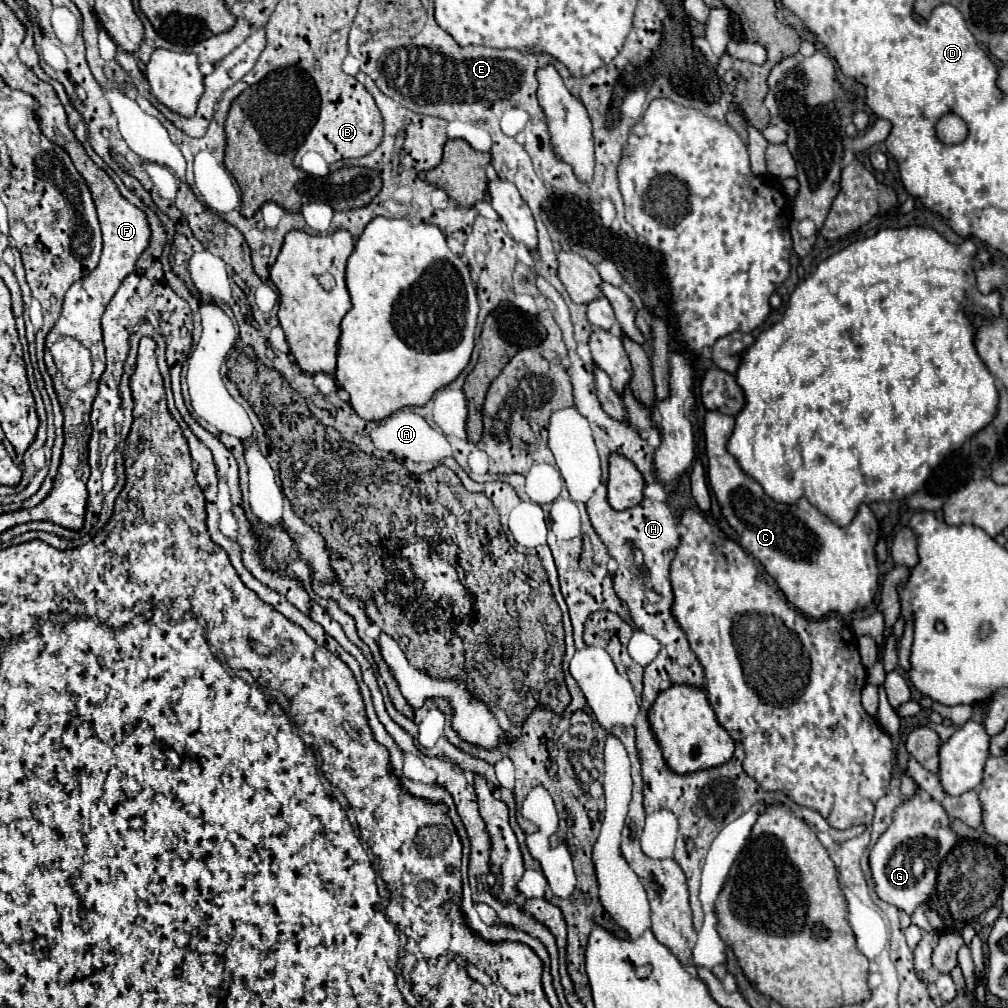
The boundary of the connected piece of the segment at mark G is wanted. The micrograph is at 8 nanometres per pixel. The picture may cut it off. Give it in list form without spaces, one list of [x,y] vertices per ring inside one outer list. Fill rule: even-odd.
[[[916,792],[894,810],[894,820],[880,840],[870,850],[870,868],[876,882],[876,892],[888,904],[912,914],[920,902],[926,902],[936,888],[940,860],[952,850],[958,836],[950,828],[950,818],[944,808]]]

